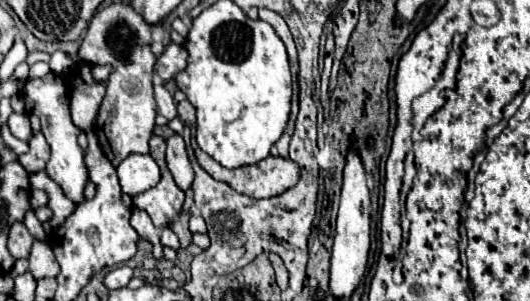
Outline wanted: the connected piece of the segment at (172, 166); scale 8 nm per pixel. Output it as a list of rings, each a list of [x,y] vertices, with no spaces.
[[[173,134],[167,140],[167,166],[173,174],[175,184],[183,192],[187,192],[193,184],[193,168],[191,168],[191,162],[187,158],[187,152],[185,152],[185,142],[179,134]]]

